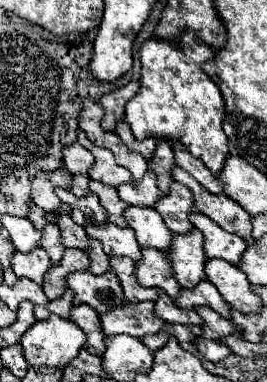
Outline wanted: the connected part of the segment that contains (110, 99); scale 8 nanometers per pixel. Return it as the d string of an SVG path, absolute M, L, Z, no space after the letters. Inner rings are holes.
M132 80L128 84L124 84L122 88L108 92L100 98L100 104L104 108L104 118L102 118L104 130L114 130L114 122L118 122L118 118L124 118L124 106L136 94L138 88L140 88L140 84L136 80Z

